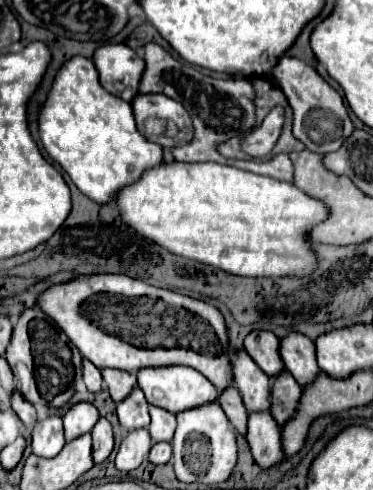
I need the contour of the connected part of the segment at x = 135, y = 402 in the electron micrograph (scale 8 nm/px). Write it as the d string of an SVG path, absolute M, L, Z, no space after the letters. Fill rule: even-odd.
M136 386L132 394L118 404L118 418L120 426L124 430L138 430L138 428L148 428L150 424L150 414L148 414L148 402L144 398L144 392Z

